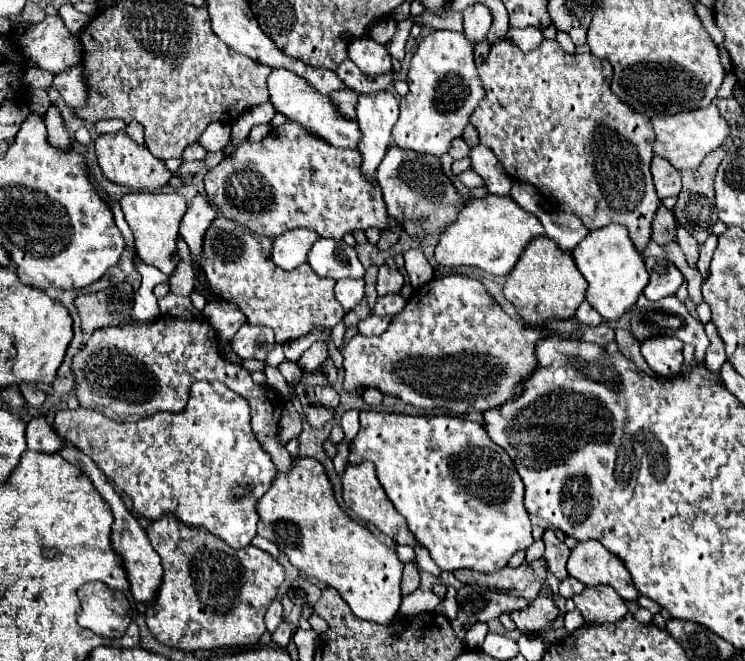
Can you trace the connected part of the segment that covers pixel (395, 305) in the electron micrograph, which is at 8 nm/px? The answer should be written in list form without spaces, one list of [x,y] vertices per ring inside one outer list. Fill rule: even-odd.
[[[384,295],[384,297],[378,297],[374,313],[394,317],[396,313],[400,313],[404,309],[404,305],[406,305],[406,299],[402,295]]]

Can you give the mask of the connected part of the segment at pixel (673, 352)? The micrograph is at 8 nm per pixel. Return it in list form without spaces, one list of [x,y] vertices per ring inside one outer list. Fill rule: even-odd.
[[[650,337],[642,341],[642,355],[650,369],[662,377],[674,377],[682,371],[682,341],[678,337]]]

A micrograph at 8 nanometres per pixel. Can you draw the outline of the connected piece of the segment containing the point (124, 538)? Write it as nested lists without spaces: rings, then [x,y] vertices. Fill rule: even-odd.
[[[64,441],[64,449],[60,449],[60,455],[70,461],[72,465],[78,465],[84,473],[88,473],[88,477],[92,479],[92,483],[96,485],[96,489],[100,491],[100,495],[106,499],[106,503],[112,507],[112,513],[114,513],[114,527],[112,527],[112,545],[116,551],[120,551],[122,555],[122,561],[124,561],[124,569],[126,569],[126,575],[128,575],[128,581],[130,581],[130,591],[134,595],[136,601],[142,601],[142,603],[154,603],[156,595],[158,595],[158,589],[160,589],[160,583],[162,583],[162,565],[160,565],[160,555],[152,549],[150,545],[150,539],[146,535],[146,531],[138,525],[136,517],[124,507],[124,501],[120,499],[120,495],[114,491],[114,487],[110,485],[108,477],[96,467],[96,463],[92,459],[88,459],[84,453],[80,453],[70,441]]]

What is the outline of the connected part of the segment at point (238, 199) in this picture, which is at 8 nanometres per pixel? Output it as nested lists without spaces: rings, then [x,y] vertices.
[[[292,121],[274,127],[272,133],[260,143],[246,141],[240,145],[230,157],[206,173],[204,187],[208,199],[220,209],[224,217],[248,227],[254,235],[264,235],[270,239],[298,227],[312,229],[320,233],[320,237],[332,239],[342,239],[346,233],[366,231],[368,227],[376,227],[380,231],[390,229],[380,185],[368,185],[368,181],[360,177],[360,153],[356,153],[356,149],[334,149],[322,139],[308,135]]]

